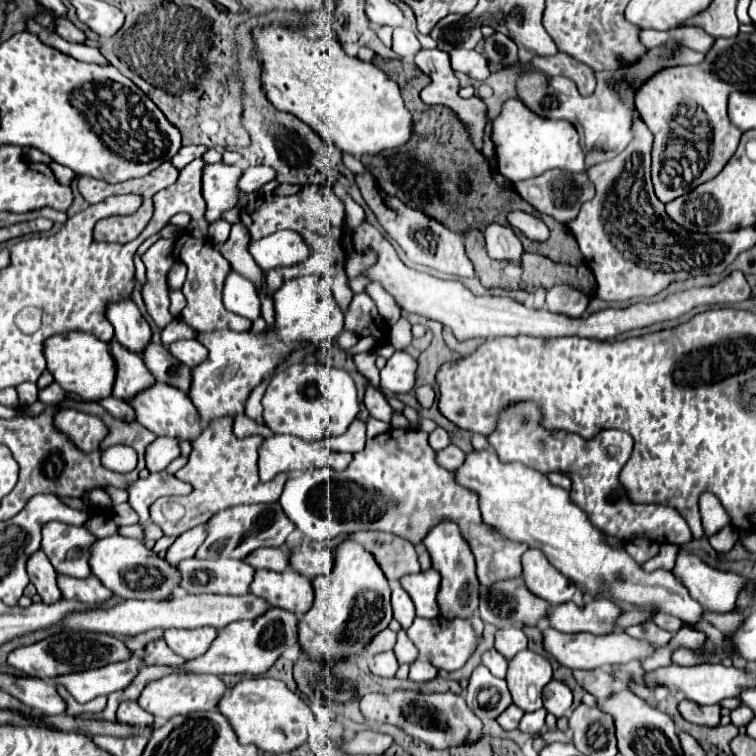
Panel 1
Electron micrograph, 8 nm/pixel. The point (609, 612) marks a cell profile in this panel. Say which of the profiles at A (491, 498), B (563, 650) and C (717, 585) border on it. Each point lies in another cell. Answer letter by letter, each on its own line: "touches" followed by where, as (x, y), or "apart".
A: touches (609, 597)
B: touches (578, 632)
C: apart

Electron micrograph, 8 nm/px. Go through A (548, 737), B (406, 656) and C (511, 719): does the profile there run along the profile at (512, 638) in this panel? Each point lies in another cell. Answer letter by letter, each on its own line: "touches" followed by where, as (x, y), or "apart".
A: apart
B: apart
C: apart

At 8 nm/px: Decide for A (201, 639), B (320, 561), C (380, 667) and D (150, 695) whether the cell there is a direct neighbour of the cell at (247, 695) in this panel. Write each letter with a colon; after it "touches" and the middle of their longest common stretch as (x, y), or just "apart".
A: apart
B: apart
C: apart
D: touches (219, 698)

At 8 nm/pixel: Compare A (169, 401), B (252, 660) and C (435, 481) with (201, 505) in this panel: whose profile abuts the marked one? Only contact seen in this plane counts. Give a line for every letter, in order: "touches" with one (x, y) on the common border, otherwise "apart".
A: touches (199, 434)
B: apart
C: touches (282, 488)

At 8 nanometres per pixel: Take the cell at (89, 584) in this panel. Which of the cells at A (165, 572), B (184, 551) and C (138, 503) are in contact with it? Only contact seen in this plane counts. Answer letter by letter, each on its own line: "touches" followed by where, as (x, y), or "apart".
A: touches (103, 583)
B: apart
C: apart

